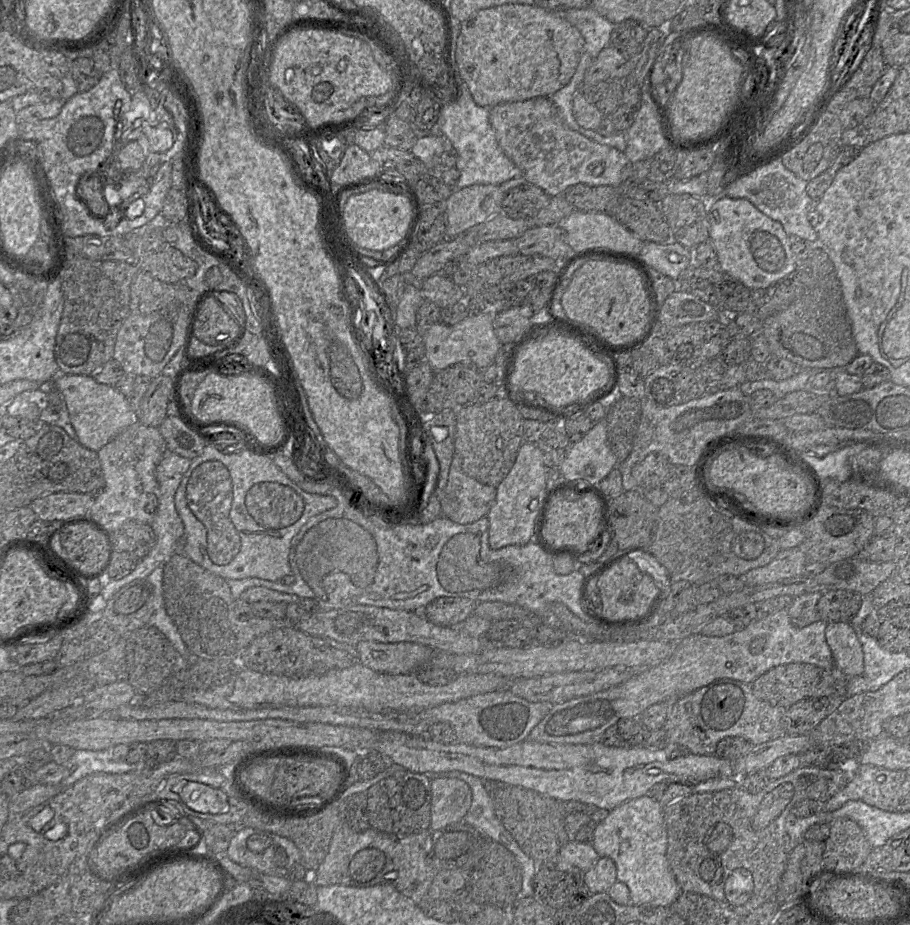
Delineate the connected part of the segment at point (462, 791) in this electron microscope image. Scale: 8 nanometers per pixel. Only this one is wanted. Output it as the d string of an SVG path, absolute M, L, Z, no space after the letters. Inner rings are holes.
M446 776L432 777L430 830L437 831L462 821L471 803L472 792L464 781Z

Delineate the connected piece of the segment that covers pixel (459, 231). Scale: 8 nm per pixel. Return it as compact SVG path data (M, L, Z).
M474 184L453 189L443 203L446 238L456 238L500 213L505 193L499 186Z

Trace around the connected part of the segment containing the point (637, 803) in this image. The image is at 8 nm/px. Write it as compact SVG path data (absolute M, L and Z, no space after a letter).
M644 795L610 810L607 817L594 828L593 848L600 857L614 861L617 880L628 886L630 902L635 905L670 907L682 892L667 860L663 810L660 802Z

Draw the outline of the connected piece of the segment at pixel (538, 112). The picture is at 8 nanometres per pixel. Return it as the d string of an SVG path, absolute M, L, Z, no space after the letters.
M534 98L495 106L489 109L489 120L505 155L522 171L522 176L527 182L541 188L549 197L563 195L566 189L576 184L622 186L631 179L631 162L625 153L571 130L560 117L550 98Z

